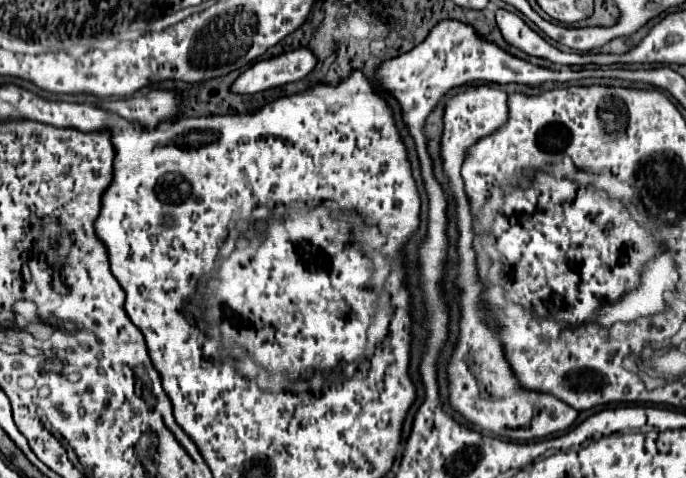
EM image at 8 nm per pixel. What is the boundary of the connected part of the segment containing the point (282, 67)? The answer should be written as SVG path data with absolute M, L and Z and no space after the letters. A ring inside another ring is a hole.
M300 47L270 59L256 61L232 83L230 91L238 95L254 95L260 91L282 87L286 83L304 79L314 69L314 65L316 55L310 49Z

